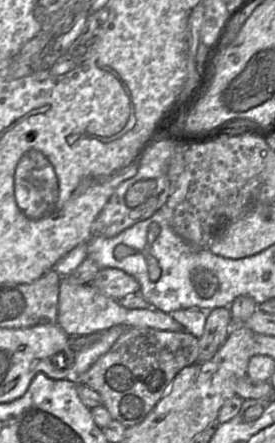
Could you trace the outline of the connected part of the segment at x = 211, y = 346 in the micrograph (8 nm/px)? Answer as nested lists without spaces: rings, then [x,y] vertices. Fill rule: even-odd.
[[[219,307],[207,314],[204,332],[198,339],[198,358],[196,363],[209,360],[226,341],[232,329],[231,311]]]

